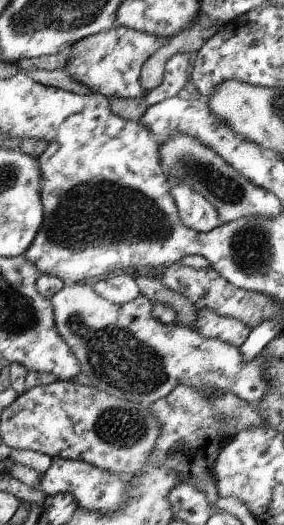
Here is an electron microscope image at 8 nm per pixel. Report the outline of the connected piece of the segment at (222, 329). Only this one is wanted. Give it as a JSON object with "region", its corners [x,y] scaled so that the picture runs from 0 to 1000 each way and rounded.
{"region":[[[701,589],[697,611],[680,625],[725,646],[761,644],[827,655],[863,651],[884,634],[877,617],[820,604],[768,600],[768,594],[746,589]]]}

